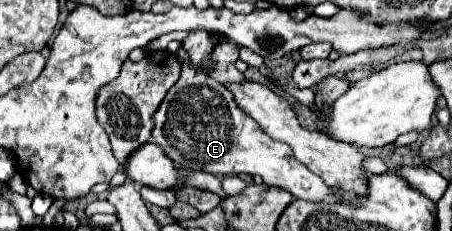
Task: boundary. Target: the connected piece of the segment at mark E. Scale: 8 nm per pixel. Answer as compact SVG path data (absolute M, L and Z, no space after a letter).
M182 64L182 76L168 90L152 120L154 128L150 140L156 142L176 166L210 172L214 176L262 176L268 186L284 188L300 200L328 204L342 200L292 156L290 146L266 136L260 126L236 106L224 84L212 80L202 68Z

